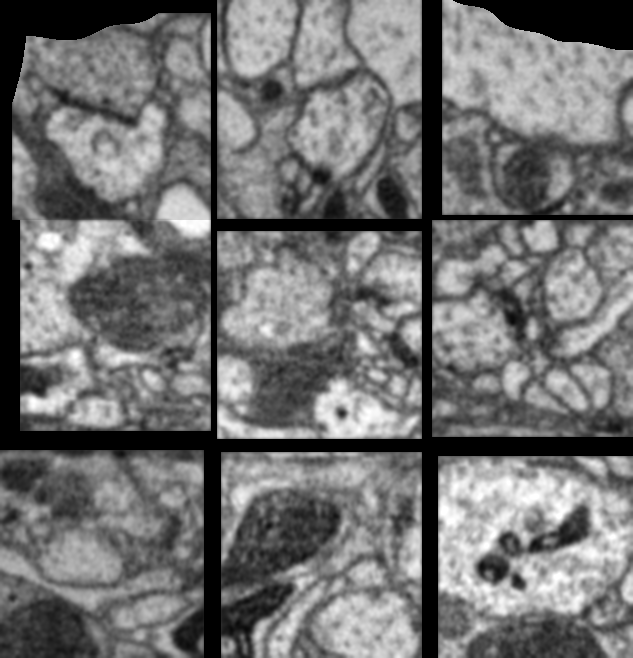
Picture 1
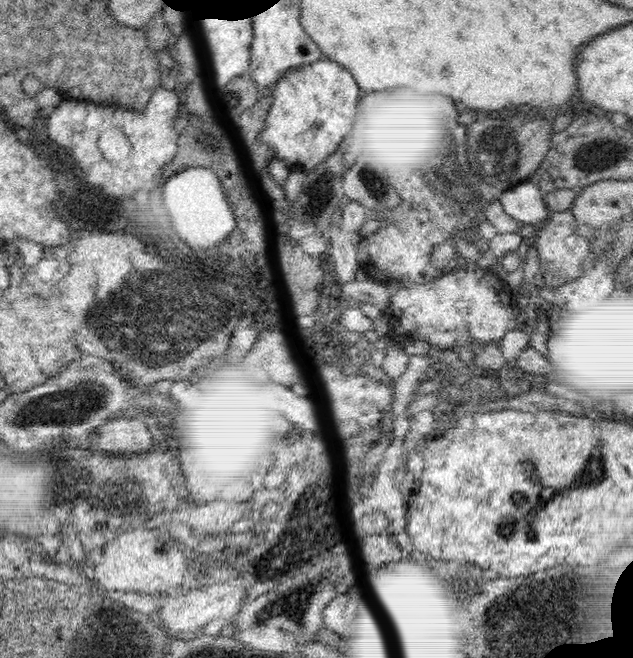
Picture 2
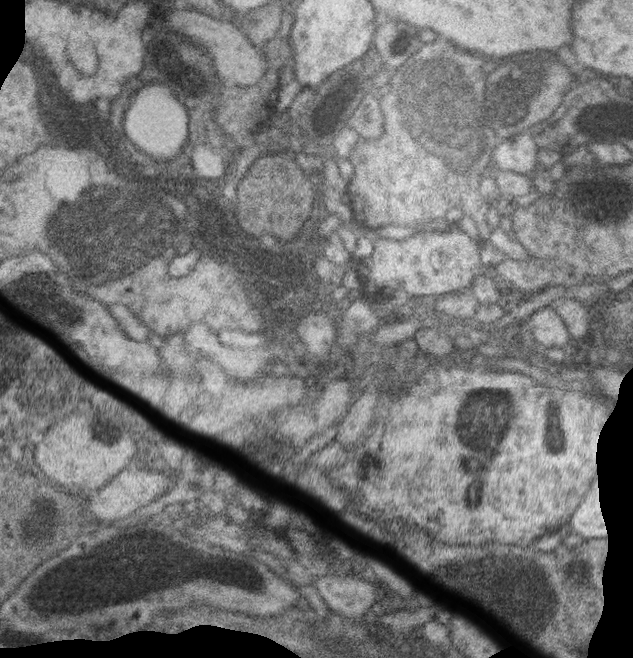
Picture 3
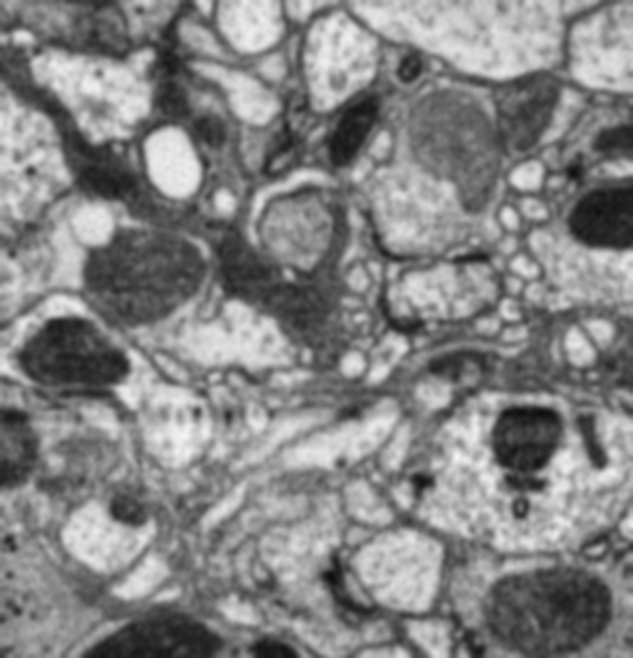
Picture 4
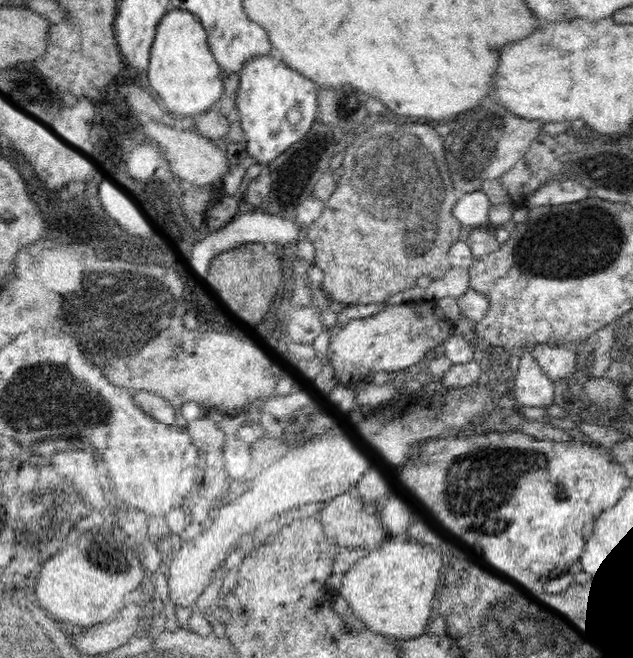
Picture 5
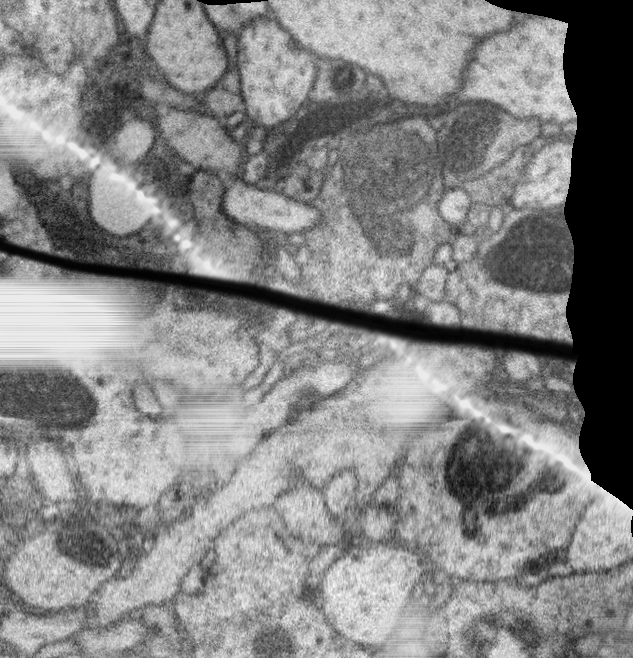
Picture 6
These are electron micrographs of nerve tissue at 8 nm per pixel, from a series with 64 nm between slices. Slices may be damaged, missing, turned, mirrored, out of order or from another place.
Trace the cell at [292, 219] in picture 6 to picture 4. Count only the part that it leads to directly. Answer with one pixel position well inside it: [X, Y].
[301, 177]

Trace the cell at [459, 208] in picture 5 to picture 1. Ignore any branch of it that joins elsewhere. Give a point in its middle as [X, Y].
[542, 236]

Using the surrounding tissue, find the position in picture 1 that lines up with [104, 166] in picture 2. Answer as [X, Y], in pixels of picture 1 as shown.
[96, 165]

